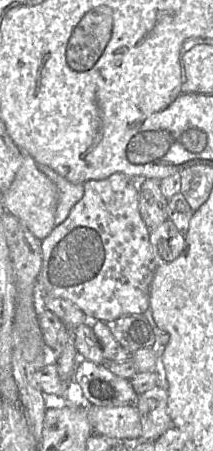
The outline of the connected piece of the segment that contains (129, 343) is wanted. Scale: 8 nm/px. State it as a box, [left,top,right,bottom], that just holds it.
[105,313,155,354]

